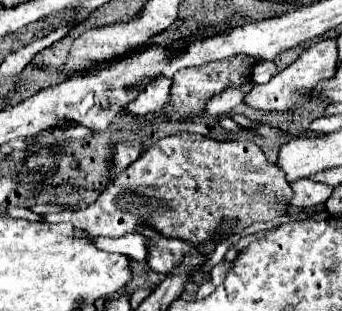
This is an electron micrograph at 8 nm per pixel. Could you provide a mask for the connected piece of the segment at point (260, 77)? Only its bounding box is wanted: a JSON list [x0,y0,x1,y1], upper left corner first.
[251,61,277,84]

